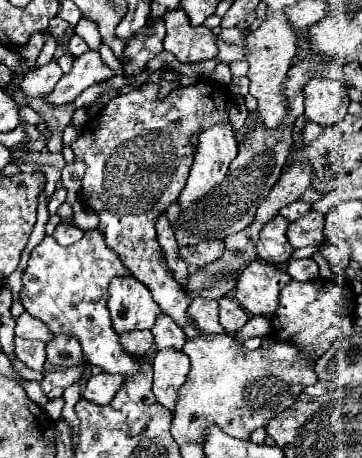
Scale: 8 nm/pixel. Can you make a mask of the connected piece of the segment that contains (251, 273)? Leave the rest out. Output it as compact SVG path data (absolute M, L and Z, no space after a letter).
M253 261L237 279L235 297L251 315L273 315L279 307L279 293L291 277L267 261Z

